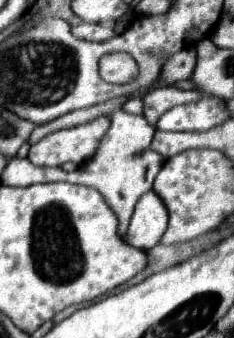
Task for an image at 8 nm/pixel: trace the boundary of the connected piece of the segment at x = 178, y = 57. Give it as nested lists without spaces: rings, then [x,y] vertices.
[[[184,48],[184,50],[176,52],[162,66],[160,74],[164,78],[164,84],[174,84],[178,80],[188,80],[194,64],[196,64],[196,50],[194,48]]]

